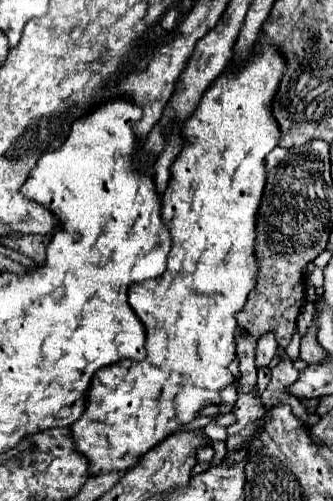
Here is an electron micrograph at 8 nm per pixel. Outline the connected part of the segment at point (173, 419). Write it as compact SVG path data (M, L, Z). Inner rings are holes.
M257 40L253 44L247 60L241 60L237 64L229 62L229 66L221 72L221 76L217 76L211 82L211 86L203 92L195 112L181 124L181 136L183 136L185 142L183 142L183 148L181 148L179 156L171 164L171 180L169 180L169 186L163 194L165 196L165 200L163 200L165 224L169 224L169 230L173 232L173 248L167 256L167 272L161 274L159 278L151 278L151 280L137 282L137 284L129 286L129 304L131 304L133 310L137 310L137 316L141 318L141 322L145 322L145 328L147 328L147 342L145 342L147 356L141 362L117 362L117 364L111 364L107 368L101 368L99 372L95 372L93 384L91 384L91 390L89 390L89 396L87 396L87 410L83 412L81 420L77 420L77 424L71 426L75 436L77 436L77 446L81 448L81 452L85 452L85 456L89 456L93 460L91 476L105 474L105 472L111 472L111 470L127 470L127 468L135 466L137 460L145 452L149 452L155 444L159 444L163 438L167 438L169 434L179 430L181 424L191 422L205 404L219 402L221 400L219 390L223 386L233 384L233 374L227 370L227 366L237 356L237 314L243 310L247 294L257 284L257 272L259 272L259 264L257 264L257 256L255 256L257 214L259 214L259 206L261 206L261 198L263 198L265 182L267 182L265 156L281 140L281 128L279 128L277 120L273 118L273 100L275 100L275 94L277 94L277 88L281 84L281 78L283 78L285 70L287 70L287 60L285 60L281 48L277 48L277 44L273 44L273 42L261 44Z

